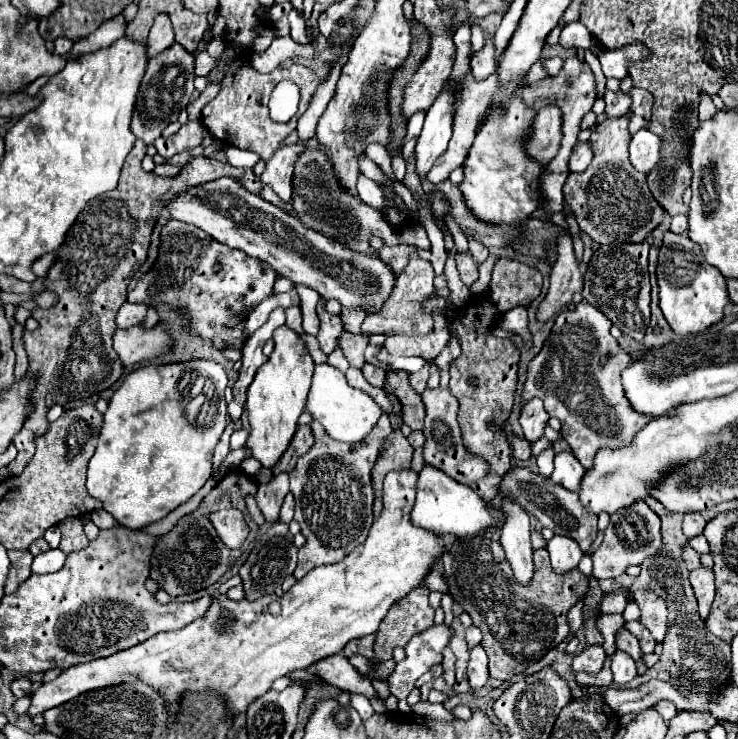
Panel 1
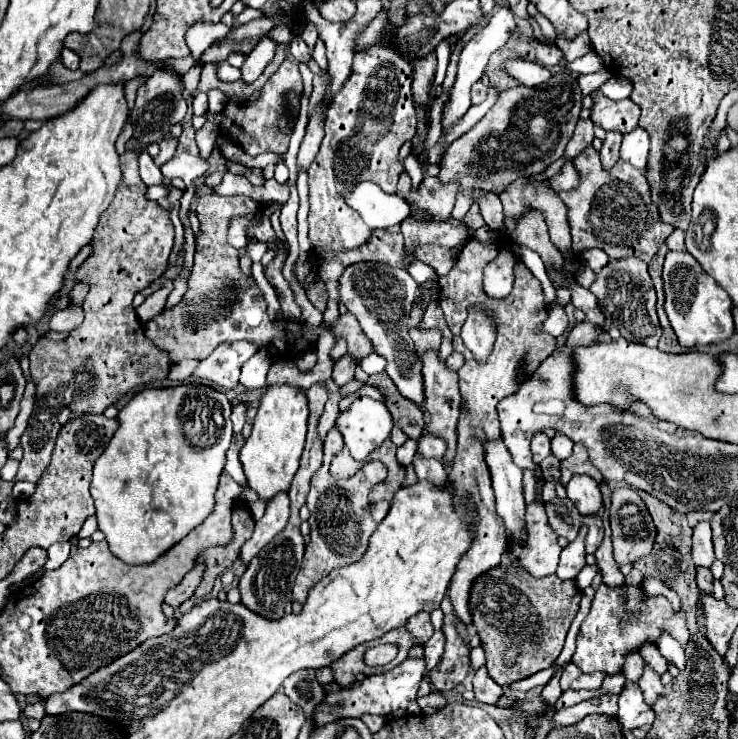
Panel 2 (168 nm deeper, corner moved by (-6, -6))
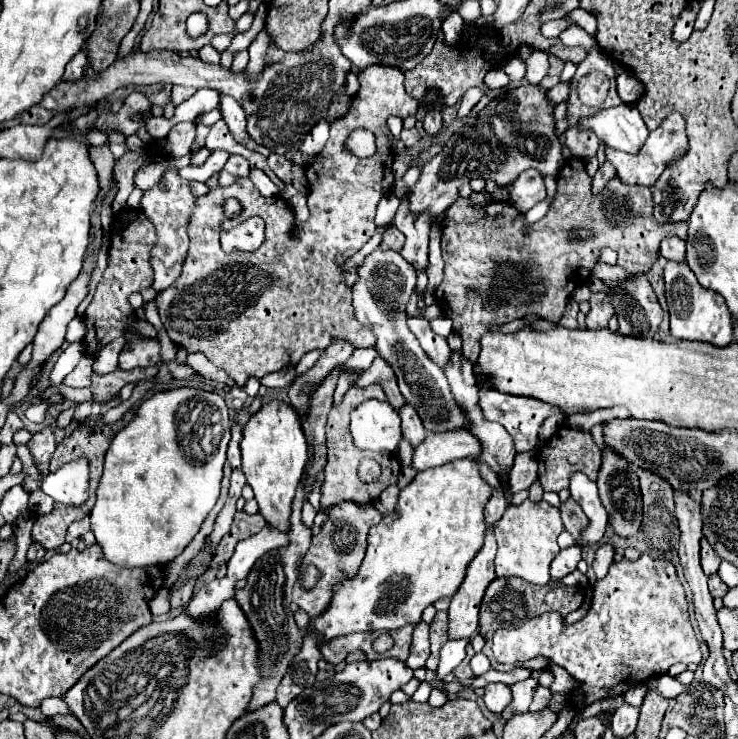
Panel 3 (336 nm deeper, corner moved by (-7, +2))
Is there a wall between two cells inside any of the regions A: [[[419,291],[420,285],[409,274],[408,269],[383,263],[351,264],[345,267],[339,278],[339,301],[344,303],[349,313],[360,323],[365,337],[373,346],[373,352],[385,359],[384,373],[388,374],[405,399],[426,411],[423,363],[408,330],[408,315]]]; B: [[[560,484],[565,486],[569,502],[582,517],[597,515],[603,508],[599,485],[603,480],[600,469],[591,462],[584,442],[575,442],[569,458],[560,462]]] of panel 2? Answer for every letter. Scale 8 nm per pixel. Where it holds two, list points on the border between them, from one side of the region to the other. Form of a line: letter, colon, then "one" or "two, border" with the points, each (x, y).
A: one
B: two, border (599, 484), (592, 477), (584, 473), (577, 473), (567, 482), (565, 487)

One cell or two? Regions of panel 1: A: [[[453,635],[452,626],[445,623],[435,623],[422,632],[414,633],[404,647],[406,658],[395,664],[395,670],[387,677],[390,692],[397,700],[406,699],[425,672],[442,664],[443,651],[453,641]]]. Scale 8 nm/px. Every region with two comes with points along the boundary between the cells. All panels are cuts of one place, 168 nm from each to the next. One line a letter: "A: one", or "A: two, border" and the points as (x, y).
A: one

